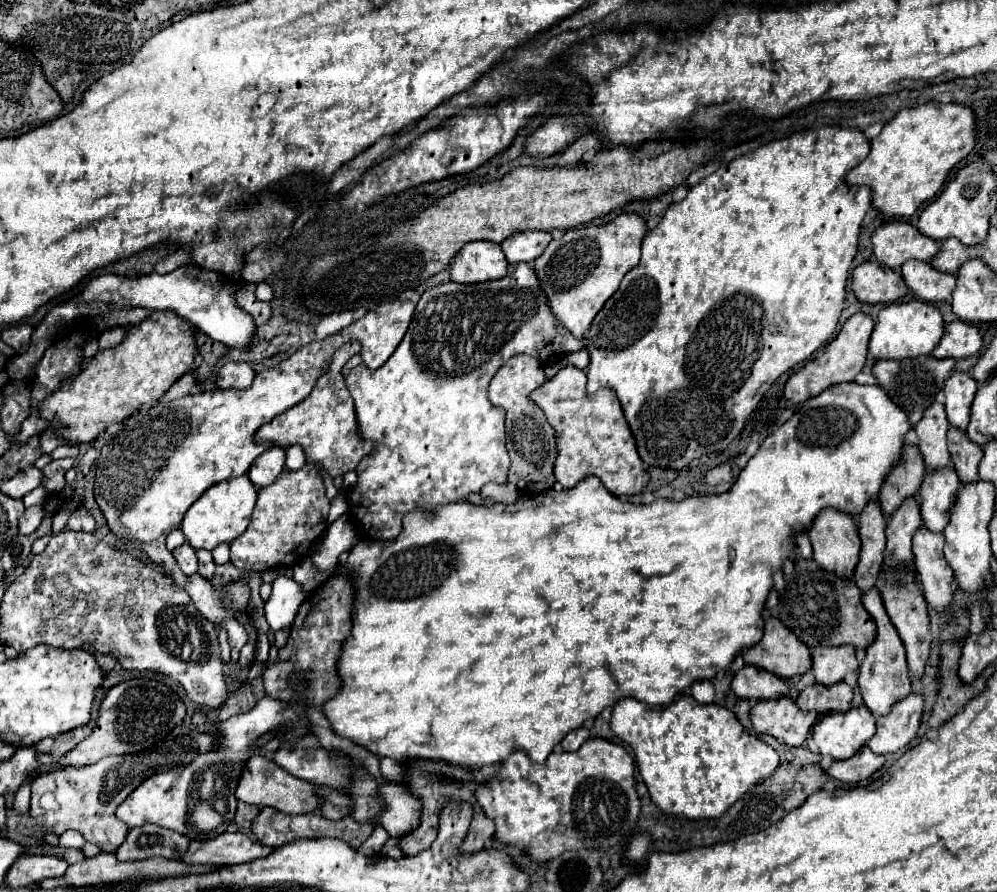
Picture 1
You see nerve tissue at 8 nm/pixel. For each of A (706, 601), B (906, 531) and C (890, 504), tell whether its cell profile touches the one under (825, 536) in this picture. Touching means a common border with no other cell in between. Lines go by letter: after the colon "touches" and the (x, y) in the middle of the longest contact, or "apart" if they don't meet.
A: touches (830, 507)
B: apart
C: apart

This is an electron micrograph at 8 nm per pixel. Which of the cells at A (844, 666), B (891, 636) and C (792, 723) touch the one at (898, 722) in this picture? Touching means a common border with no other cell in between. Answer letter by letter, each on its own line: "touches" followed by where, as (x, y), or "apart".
A: apart
B: touches (896, 704)
C: apart

